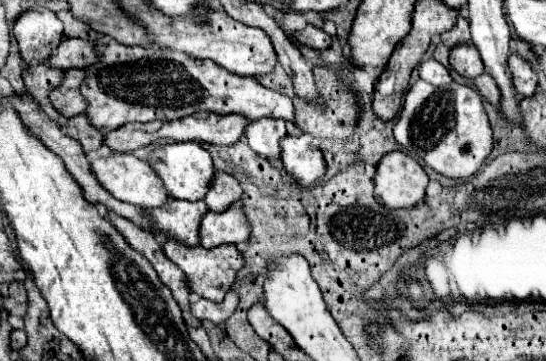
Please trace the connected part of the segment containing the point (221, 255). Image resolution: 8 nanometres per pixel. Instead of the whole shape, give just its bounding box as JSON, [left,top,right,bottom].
[162,241,242,303]

